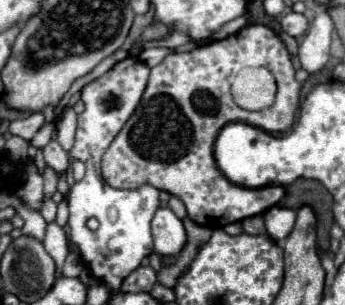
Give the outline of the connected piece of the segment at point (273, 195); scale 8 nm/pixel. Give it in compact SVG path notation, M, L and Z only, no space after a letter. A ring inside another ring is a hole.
M248 24L240 32L200 46L190 52L174 52L164 58L158 66L150 70L150 80L146 86L146 92L130 120L124 124L120 134L114 138L114 142L108 146L108 150L102 156L102 176L112 188L138 188L142 184L152 184L158 190L166 190L174 196L178 196L188 210L188 218L194 220L200 226L206 228L224 228L226 224L232 222L242 222L244 218L252 218L262 214L264 210L270 210L280 202L284 196L282 186L266 186L266 188L242 188L232 184L218 168L214 162L212 146L214 140L220 132L222 126L228 122L246 122L256 128L262 128L264 132L286 132L294 124L294 116L300 104L300 82L294 78L294 66L290 60L290 54L284 46L284 42L268 28L262 24ZM252 64L264 64L264 68L272 68L272 74L276 76L278 82L278 94L276 94L276 104L272 108L266 108L264 112L244 112L242 108L236 108L232 96L228 96L228 84L232 84L232 76L242 66L252 66Z

